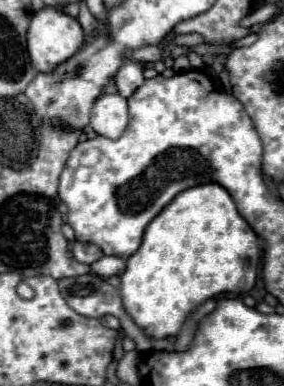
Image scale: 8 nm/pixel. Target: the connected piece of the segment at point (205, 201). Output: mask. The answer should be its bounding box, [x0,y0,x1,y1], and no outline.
[119,184,261,340]

